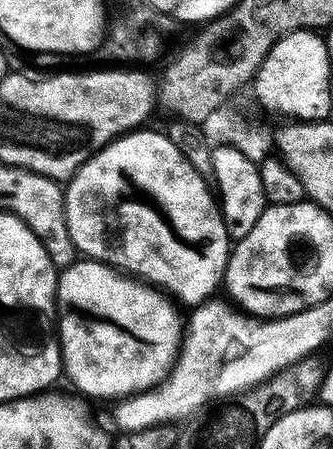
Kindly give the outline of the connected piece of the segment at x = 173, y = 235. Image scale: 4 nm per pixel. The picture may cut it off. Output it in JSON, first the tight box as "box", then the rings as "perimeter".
{"box":[65,129,233,309],"perimeter":[[[147,129],[129,131],[127,134],[119,136],[118,139],[111,140],[96,155],[92,155],[90,159],[85,160],[79,166],[78,171],[71,176],[65,187],[69,237],[80,256],[93,259],[96,263],[105,263],[107,266],[115,268],[116,271],[126,273],[128,276],[134,277],[144,284],[150,285],[155,289],[162,289],[172,300],[178,301],[177,299],[180,299],[187,306],[187,309],[194,309],[199,304],[208,302],[214,296],[211,294],[214,293],[215,286],[218,283],[220,286],[227,270],[227,256],[231,253],[233,240],[225,229],[223,213],[217,206],[216,196],[213,194],[208,180],[203,179],[201,173],[197,173],[197,169],[193,169],[193,165],[189,165],[185,161],[185,157],[177,149],[177,145],[173,145],[173,141],[169,141],[166,133],[162,130],[143,130]]]}

